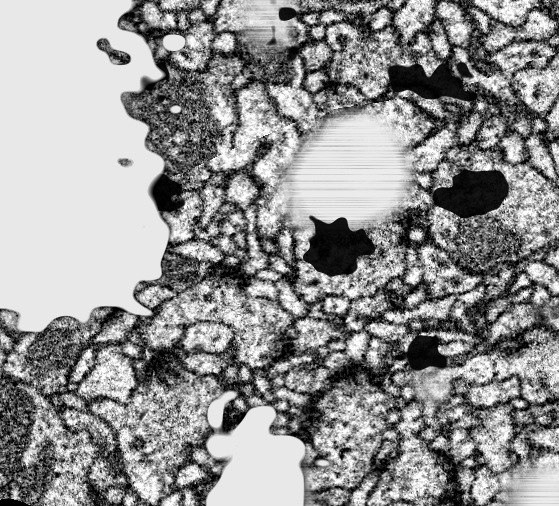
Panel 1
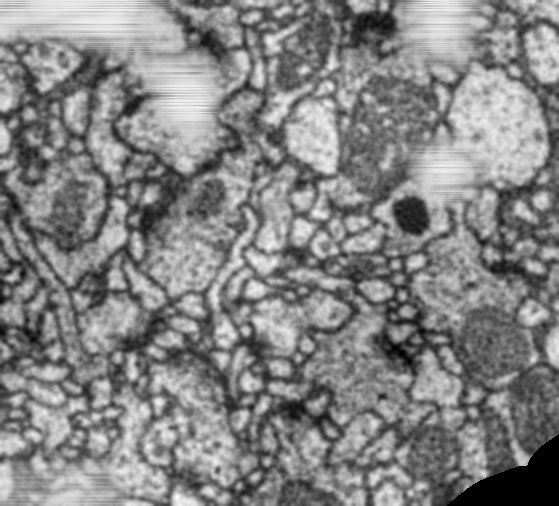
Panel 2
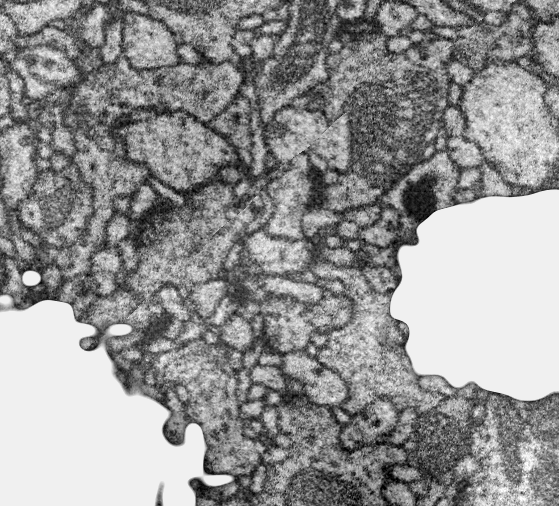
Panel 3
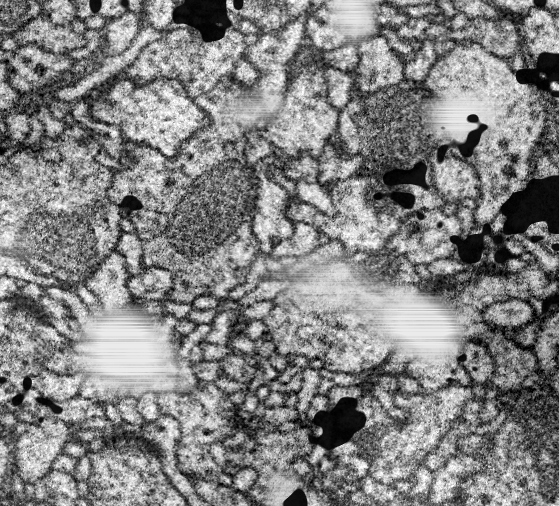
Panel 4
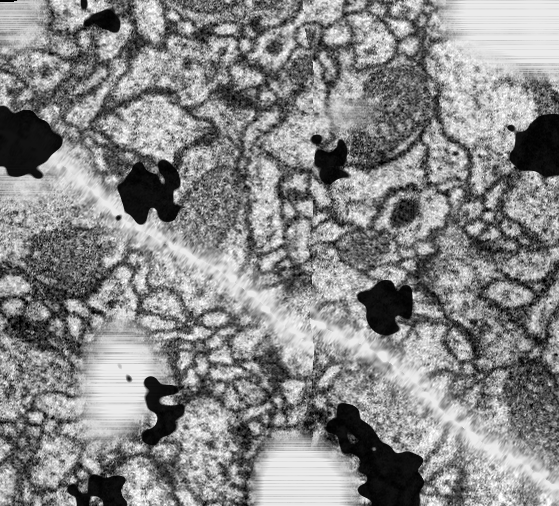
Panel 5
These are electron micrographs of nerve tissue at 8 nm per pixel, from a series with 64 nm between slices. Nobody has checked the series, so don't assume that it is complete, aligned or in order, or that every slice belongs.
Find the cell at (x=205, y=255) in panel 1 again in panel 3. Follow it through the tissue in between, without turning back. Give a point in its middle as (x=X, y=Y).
(x=385, y=233)

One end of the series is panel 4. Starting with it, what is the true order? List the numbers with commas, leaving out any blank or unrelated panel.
4, 5, 1, 2, 3

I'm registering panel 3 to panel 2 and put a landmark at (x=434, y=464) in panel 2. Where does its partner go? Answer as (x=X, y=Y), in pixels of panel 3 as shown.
(x=445, y=455)

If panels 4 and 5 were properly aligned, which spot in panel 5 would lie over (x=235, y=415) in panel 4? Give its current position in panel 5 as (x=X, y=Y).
(x=243, y=433)

